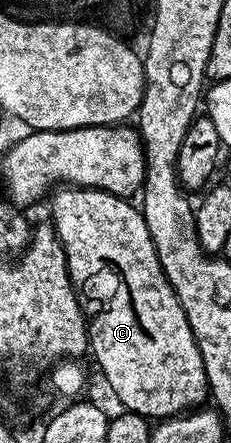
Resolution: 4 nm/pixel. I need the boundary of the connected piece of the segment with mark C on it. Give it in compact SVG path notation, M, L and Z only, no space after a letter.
M65 185L57 189L51 198L50 222L60 238L60 247L64 249L72 286L90 319L91 357L96 357L102 378L117 393L127 413L163 420L203 407L210 391L202 352L194 340L186 312L164 275L143 213L137 207L135 210L127 197L97 190L95 186Z

